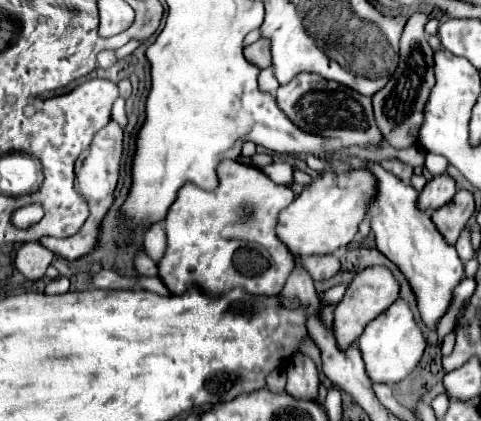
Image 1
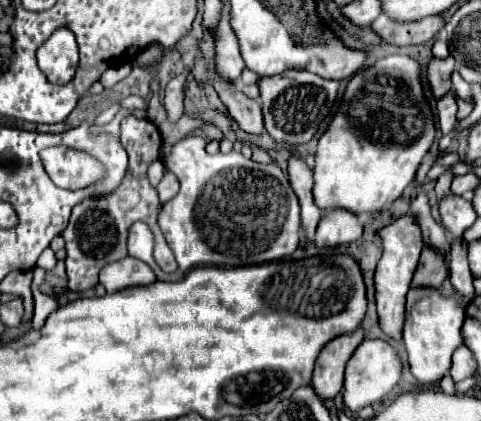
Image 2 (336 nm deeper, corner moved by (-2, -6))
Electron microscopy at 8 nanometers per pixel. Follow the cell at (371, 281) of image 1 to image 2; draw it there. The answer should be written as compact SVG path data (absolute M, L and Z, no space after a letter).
M359 326L355 332L341 334L339 338L333 338L321 350L321 354L315 362L315 372L313 372L311 384L323 400L335 398L335 394L341 392L345 364L351 358L351 354L355 352L355 348L363 342L363 336L365 336L363 326Z

